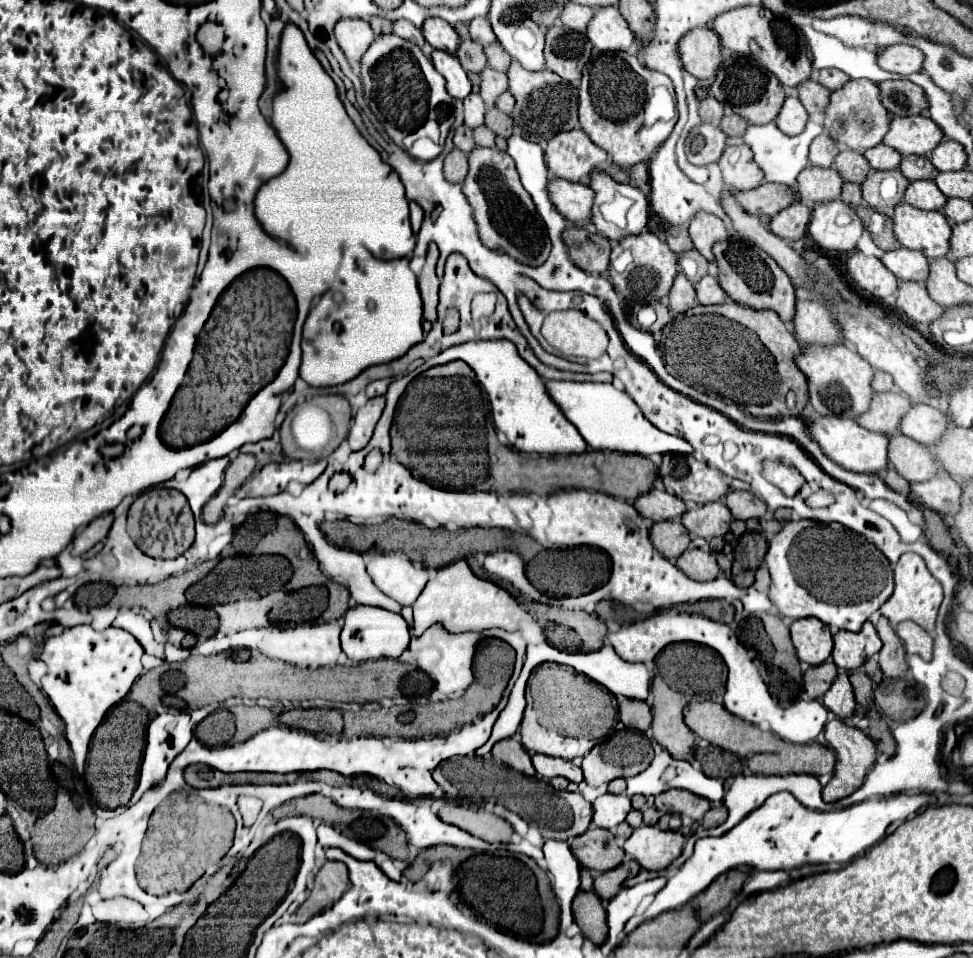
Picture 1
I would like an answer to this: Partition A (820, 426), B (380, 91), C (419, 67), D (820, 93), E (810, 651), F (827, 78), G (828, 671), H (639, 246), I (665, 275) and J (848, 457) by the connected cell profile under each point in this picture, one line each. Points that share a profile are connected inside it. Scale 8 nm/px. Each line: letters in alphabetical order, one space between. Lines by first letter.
A J
B C
D
E
F
G
H I

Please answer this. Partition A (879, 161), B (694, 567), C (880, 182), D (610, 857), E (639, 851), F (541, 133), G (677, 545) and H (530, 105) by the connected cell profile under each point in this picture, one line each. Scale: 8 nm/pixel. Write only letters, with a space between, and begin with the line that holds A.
A
B
C
D
E
F H
G

